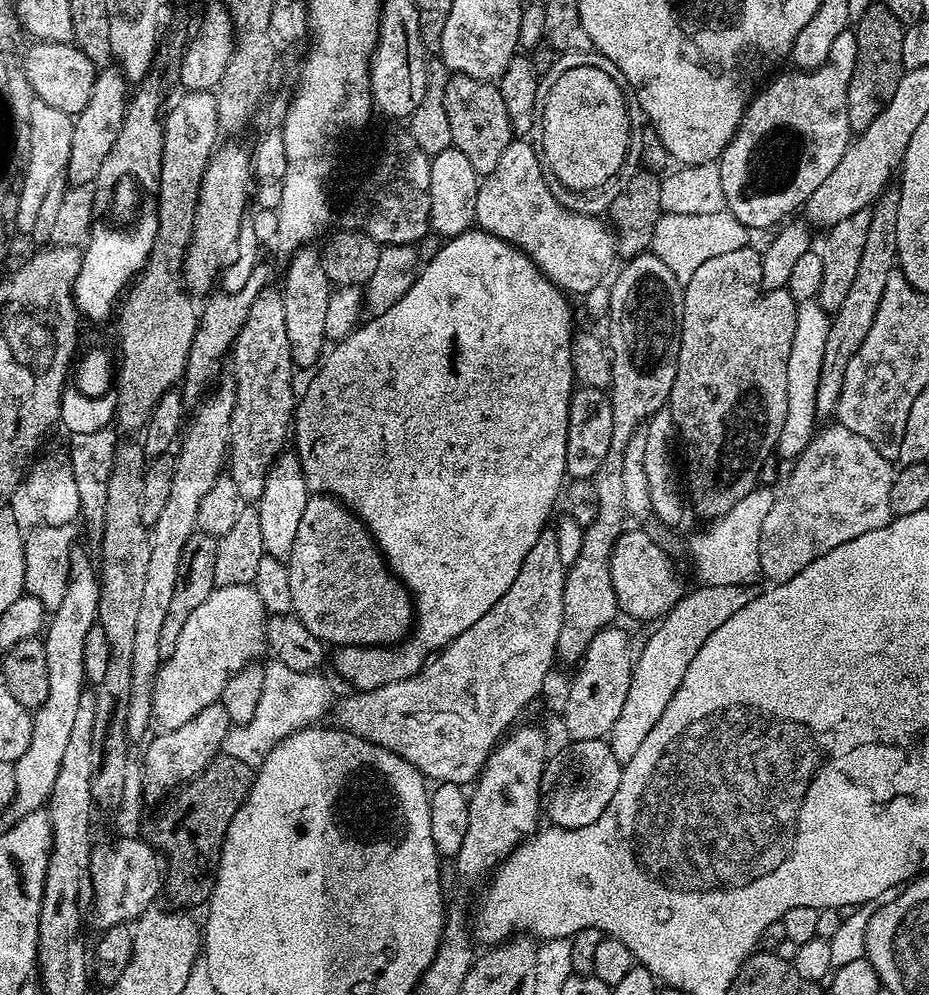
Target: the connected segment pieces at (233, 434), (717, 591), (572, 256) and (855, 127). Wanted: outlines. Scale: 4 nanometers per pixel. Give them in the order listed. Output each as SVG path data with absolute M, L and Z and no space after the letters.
M269 286L258 294L230 353L236 366L236 402L228 427L230 475L248 502L259 501L266 490L272 465L285 451L284 443L289 443L298 403L298 392L292 389L294 365L286 336L286 306L283 295L274 289Z
M746 584L694 588L689 596L688 593L681 595L680 601L663 617L662 622L655 625L656 633L645 642L644 650L638 654L626 706L622 706L622 714L618 714L618 722L614 722L610 733L612 750L623 762L634 758L638 746L642 746L654 726L658 726L658 720L666 714L666 706L670 706L672 695L682 686L686 670L690 670L694 656L702 650L702 644L710 638L710 634L758 595L755 587Z
M513 138L510 146L506 146L506 151L502 154L502 162L498 162L498 166L494 166L491 174L479 181L475 223L483 231L504 240L507 244L513 244L519 252L526 253L536 263L540 273L565 293L593 292L609 279L610 273L617 267L618 253L613 229L605 221L604 225L592 216L583 216L580 212L567 212L564 209L567 207L558 199L557 193L548 189L549 181L546 179L546 169L541 157L537 149L533 145L531 148L528 142L524 138Z
M883 6L872 8L860 20L860 25L854 28L858 42L858 62L854 70L854 78L848 91L848 117L853 133L859 134L868 126L894 98L899 82L905 74L902 62L902 38L905 25L900 23L890 10Z

